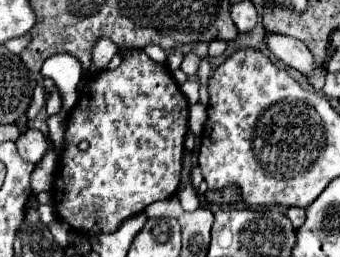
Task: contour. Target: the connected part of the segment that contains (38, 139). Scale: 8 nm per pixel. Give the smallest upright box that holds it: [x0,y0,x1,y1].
[16,129,50,163]

